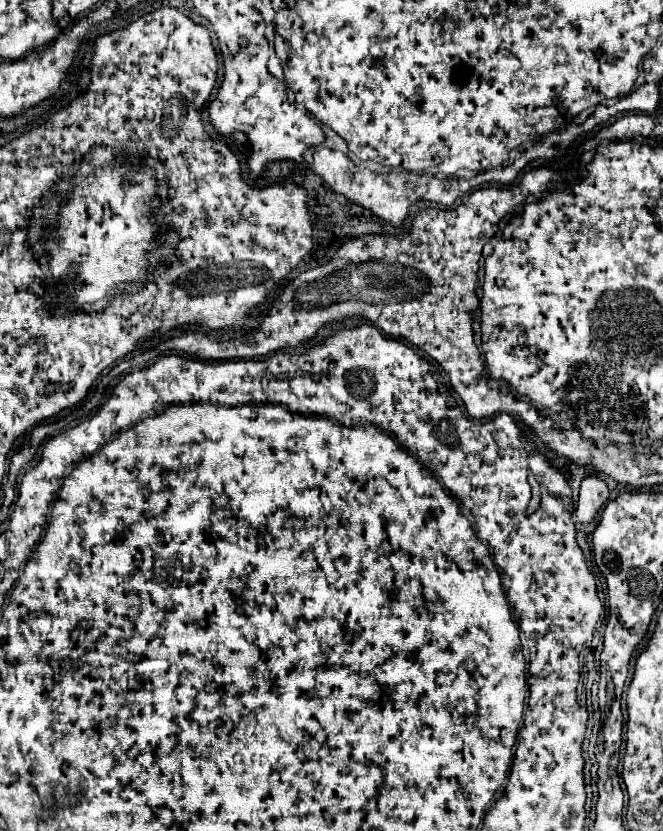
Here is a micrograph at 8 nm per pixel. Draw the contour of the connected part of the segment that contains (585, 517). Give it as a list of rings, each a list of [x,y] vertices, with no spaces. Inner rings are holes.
[[[585,476],[581,482],[579,502],[575,508],[577,520],[585,524],[591,522],[607,502],[609,502],[609,488],[605,480],[601,480],[599,476]]]

